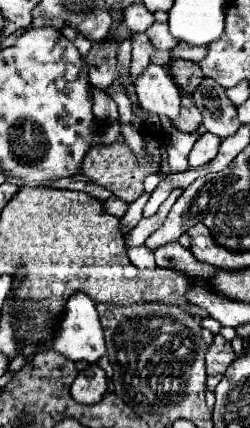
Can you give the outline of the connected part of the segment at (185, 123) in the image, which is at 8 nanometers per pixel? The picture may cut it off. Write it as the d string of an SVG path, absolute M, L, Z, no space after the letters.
M182 92L182 108L178 114L178 120L170 120L172 128L180 130L180 132L194 132L198 130L198 126L202 124L202 114L198 112L192 96Z

